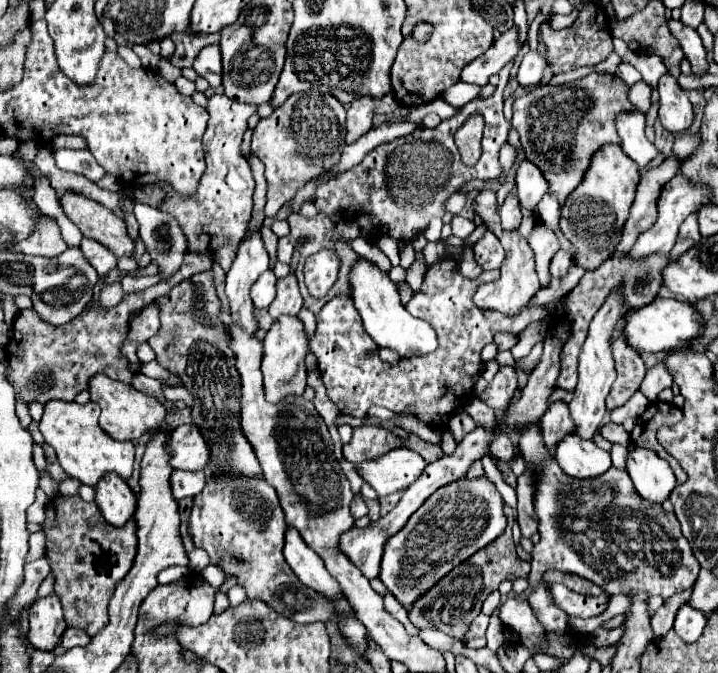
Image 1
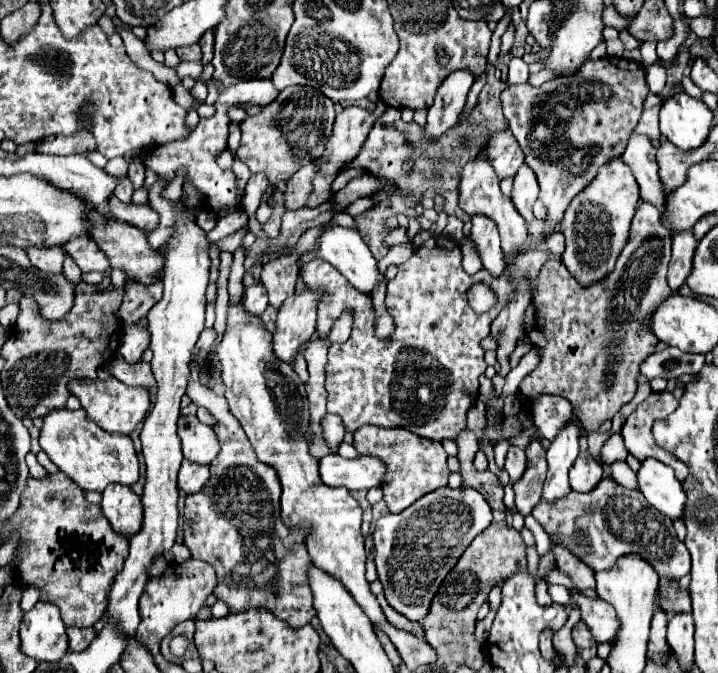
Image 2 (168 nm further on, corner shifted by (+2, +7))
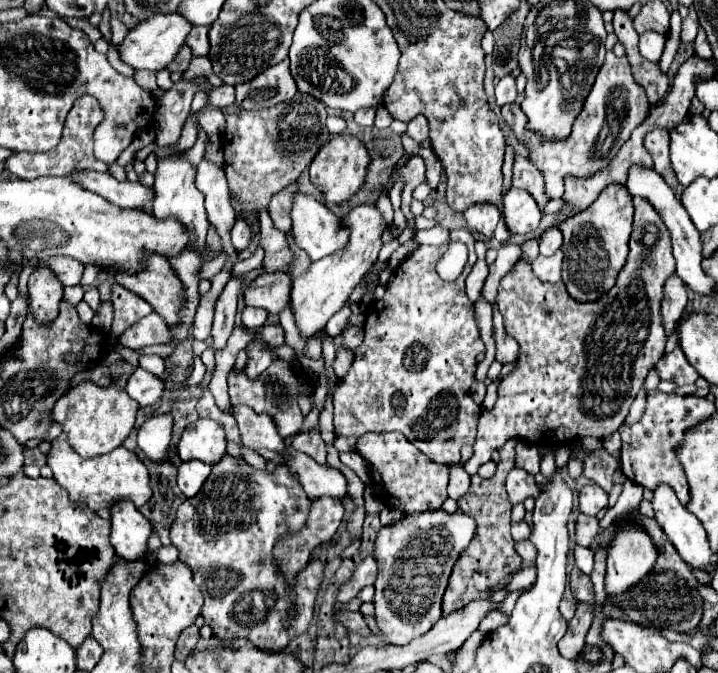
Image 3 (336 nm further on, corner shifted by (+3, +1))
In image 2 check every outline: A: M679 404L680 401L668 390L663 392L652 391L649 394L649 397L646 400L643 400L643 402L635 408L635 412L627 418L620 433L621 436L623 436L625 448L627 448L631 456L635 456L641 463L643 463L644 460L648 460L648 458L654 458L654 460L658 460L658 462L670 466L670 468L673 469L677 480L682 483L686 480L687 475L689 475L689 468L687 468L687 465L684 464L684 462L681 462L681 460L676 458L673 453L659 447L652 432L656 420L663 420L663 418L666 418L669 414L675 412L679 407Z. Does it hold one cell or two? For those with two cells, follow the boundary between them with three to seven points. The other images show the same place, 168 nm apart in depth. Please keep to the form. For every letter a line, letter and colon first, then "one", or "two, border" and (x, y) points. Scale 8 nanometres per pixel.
A: one

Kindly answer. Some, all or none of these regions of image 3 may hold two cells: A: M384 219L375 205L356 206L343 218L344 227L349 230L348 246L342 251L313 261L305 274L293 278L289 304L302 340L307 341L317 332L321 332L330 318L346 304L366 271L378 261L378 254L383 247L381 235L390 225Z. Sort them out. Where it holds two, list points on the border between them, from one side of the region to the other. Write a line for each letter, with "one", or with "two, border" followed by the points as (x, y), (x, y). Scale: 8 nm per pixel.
A: one

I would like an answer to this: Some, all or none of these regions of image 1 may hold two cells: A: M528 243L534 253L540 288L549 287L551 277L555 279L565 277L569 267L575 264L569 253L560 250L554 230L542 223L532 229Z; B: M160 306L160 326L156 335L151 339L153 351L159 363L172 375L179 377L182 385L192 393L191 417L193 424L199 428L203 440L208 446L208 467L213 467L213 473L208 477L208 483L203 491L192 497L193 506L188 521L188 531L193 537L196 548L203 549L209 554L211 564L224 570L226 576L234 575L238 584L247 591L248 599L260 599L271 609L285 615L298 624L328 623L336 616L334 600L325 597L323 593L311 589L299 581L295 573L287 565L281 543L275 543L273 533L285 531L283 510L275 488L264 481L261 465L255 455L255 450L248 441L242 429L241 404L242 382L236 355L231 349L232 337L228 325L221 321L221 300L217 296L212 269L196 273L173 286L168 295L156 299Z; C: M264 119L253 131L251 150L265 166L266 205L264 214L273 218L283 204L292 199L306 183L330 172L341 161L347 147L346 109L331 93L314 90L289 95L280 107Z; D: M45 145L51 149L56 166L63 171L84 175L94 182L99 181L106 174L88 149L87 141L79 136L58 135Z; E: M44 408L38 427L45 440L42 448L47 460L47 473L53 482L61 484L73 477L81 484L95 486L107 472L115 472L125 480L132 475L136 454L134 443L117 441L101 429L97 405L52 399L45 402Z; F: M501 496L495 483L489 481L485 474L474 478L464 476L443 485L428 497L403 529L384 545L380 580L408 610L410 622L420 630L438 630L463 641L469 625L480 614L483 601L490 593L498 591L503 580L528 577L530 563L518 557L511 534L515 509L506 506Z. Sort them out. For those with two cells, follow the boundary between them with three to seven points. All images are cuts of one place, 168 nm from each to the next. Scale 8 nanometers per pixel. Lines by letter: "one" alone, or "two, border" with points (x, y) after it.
A: two, border (559, 250), (554, 253), (550, 260), (549, 272), (552, 276)
B: two, border (210, 476), (228, 479), (236, 479), (238, 477), (246, 479), (260, 478), (263, 480)
C: one
D: two, border (52, 142), (56, 148), (87, 148)
E: two, border (45, 444), (47, 443), (54, 451), (58, 464), (71, 477)
F: two, border (506, 506), (507, 526), (501, 534), (494, 541), (491, 541), (444, 574), (407, 609)

